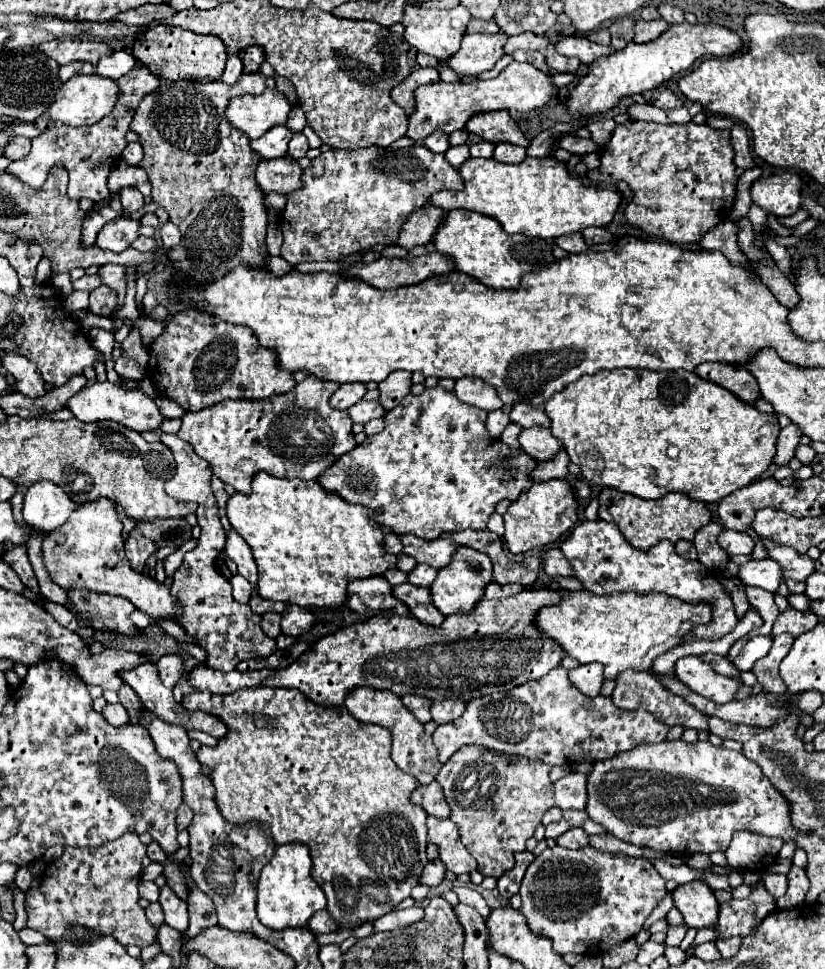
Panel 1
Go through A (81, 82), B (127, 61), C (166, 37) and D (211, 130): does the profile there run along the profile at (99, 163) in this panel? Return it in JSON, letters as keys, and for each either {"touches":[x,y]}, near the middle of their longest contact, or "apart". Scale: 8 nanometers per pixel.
{"A":{"touches":[100,118]},"B":{"touches":[126,72]},"C":{"touches":[149,70]},"D":{"touches":[141,101]}}

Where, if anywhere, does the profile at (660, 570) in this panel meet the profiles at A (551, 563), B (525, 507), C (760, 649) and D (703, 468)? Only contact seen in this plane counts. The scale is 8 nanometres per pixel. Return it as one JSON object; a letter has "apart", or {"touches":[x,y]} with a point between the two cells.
{"A":{"touches":[567,561]},"B":{"touches":[570,530]},"C":"apart","D":"apart"}

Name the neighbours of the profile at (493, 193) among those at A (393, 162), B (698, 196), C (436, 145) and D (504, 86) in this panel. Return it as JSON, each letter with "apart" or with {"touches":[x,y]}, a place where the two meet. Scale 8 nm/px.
{"A":{"touches":[450,189]},"B":{"touches":[602,187]},"C":"apart","D":"apart"}

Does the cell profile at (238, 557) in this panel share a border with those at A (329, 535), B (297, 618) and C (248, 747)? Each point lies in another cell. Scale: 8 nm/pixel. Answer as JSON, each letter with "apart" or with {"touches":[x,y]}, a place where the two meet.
{"A":{"touches":[251,552]},"B":"apart","C":"apart"}

